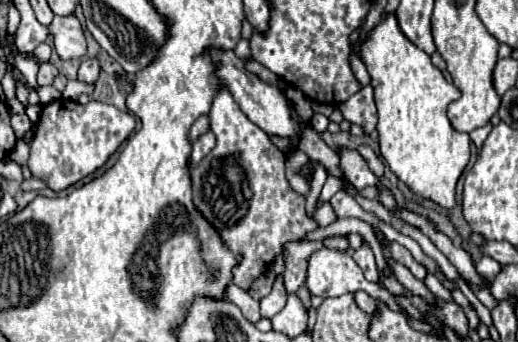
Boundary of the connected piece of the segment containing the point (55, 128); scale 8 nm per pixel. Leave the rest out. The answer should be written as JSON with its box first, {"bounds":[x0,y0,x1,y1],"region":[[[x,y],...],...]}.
{"bounds":[28,99,136,191],"region":[[[66,99],[60,101],[44,105],[28,159],[32,175],[44,179],[52,191],[64,191],[100,169],[136,127],[134,117],[114,105],[100,101],[90,101],[86,105]]]}

